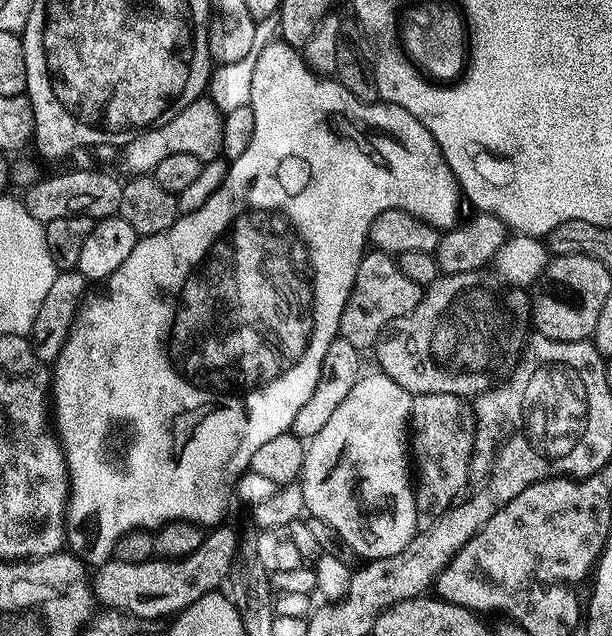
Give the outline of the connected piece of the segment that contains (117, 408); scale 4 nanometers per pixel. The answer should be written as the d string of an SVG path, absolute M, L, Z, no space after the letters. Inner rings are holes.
M282 41L274 42L264 47L262 44L255 55L249 104L253 109L253 137L249 141L249 149L245 149L241 157L230 160L225 181L217 193L201 205L201 209L180 215L169 229L156 235L144 235L136 242L133 253L125 257L121 269L106 279L107 292L104 295L92 294L80 307L71 335L55 358L55 423L59 428L69 476L65 543L72 552L81 553L83 562L88 565L106 563L113 556L117 537L138 527L158 529L175 519L200 525L215 525L222 520L219 518L223 515L229 488L250 468L253 453L257 453L257 449L261 449L261 445L266 445L272 437L288 434L293 417L297 417L301 405L305 405L313 389L317 389L325 353L339 334L341 313L349 301L349 293L357 277L357 265L361 265L363 260L376 217L396 207L440 229L456 226L455 214L461 204L461 192L447 170L439 147L421 121L392 103L361 102L334 78L316 75L296 48Z

